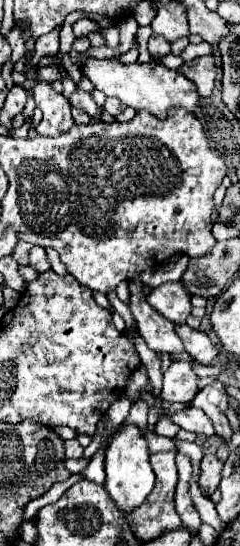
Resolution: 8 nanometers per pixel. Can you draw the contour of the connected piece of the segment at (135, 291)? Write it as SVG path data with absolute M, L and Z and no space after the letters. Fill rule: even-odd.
M139 280L129 282L129 294L131 294L129 308L133 312L137 330L141 332L145 344L161 354L183 350L183 342L173 332L173 324L165 322L165 318L153 306L149 306L147 294L143 292L143 284Z

